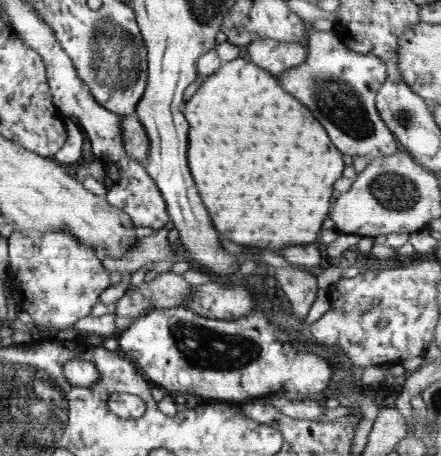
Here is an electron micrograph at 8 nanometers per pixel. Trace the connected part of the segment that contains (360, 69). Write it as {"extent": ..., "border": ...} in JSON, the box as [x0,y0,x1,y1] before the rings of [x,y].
{"extent":[278,26,402,162],"border":[[[309,26],[306,35],[307,39],[302,43],[306,46],[306,62],[300,64],[300,66],[290,68],[290,70],[278,76],[280,85],[288,93],[292,93],[296,99],[300,99],[300,103],[310,107],[314,117],[322,123],[322,127],[326,127],[328,137],[332,139],[332,143],[344,155],[353,157],[364,155],[367,162],[372,161],[376,157],[394,155],[402,147],[380,118],[375,106],[376,94],[387,76],[386,65],[374,55],[355,53],[347,49],[346,43],[340,41],[334,32],[317,31]]]}

